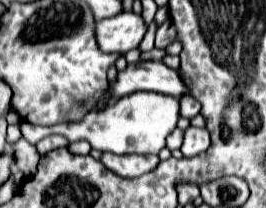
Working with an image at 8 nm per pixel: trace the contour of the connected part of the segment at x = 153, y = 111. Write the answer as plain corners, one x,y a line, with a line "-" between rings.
133,92
119,98
115,104
109,104
101,112
89,112
85,120
77,124
55,124
55,126
33,126
29,122
21,124
23,138
31,144
37,144
49,134
63,134
69,142
87,140
93,148
113,154
159,154
165,146
165,138
175,130
179,120
179,100
167,94
157,92

